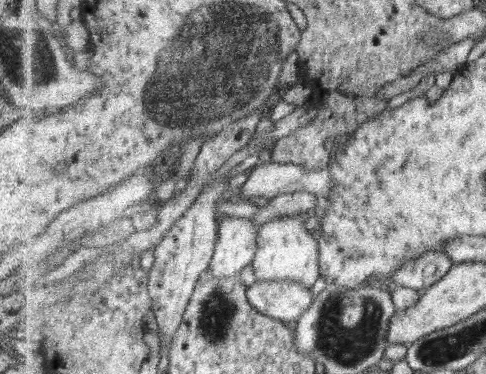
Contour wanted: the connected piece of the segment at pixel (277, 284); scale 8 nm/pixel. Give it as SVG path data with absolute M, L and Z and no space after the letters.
M265 280L249 286L247 298L260 314L288 323L297 321L315 302L316 297L301 282Z

